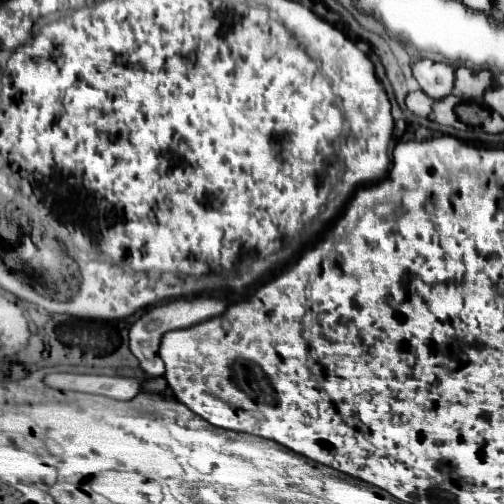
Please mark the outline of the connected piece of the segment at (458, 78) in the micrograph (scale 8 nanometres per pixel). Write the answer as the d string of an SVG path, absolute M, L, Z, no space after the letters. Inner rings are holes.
M458 67L454 71L454 89L470 99L482 97L482 93L490 87L490 81L492 81L492 73L488 69L474 71L468 67Z

